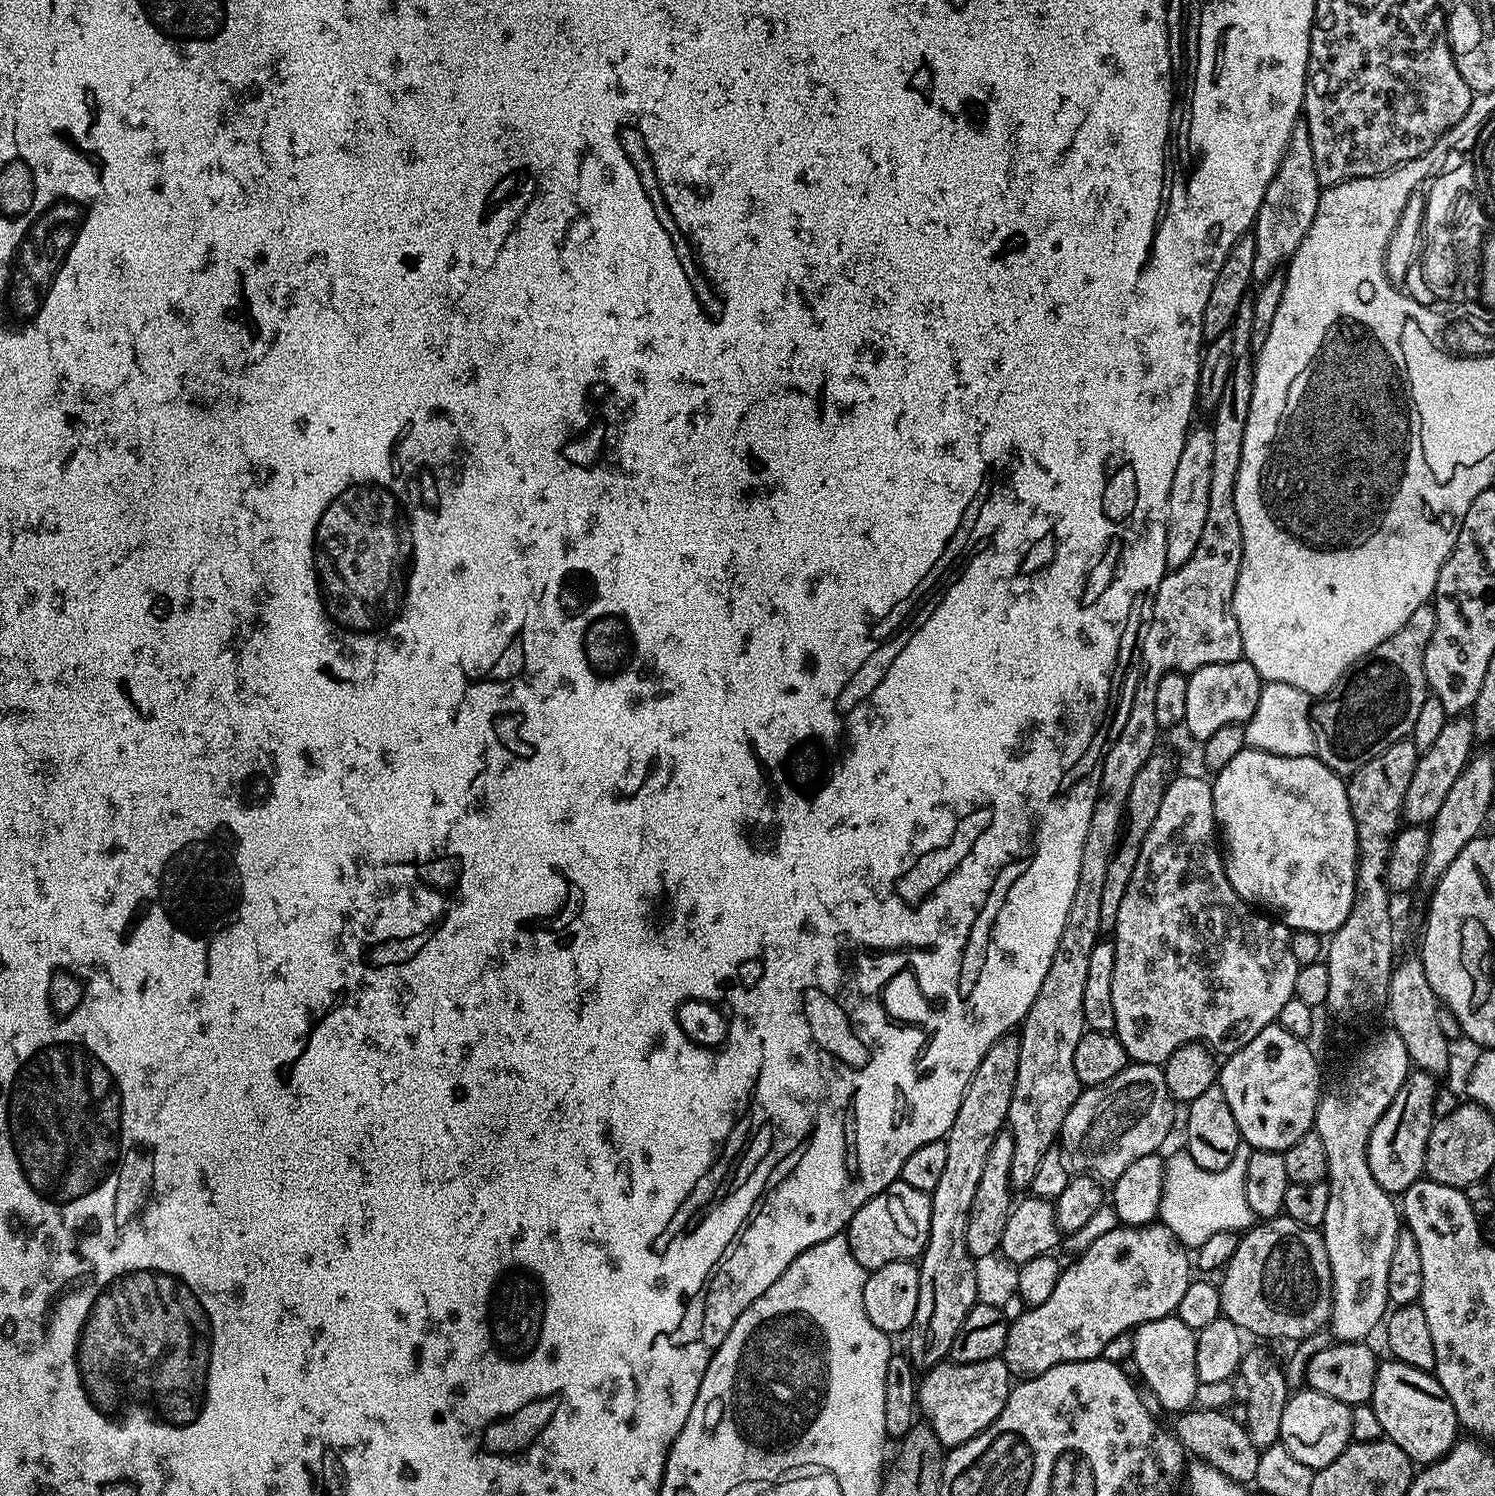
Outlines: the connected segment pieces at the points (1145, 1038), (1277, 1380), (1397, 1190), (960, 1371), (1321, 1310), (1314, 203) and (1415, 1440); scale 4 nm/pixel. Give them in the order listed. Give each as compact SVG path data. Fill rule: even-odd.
M1180 776L1171 781L1165 790L1162 804L1158 809L1158 816L1154 819L1154 824L1146 834L1145 840L1141 844L1141 852L1138 854L1137 865L1134 866L1133 878L1126 887L1125 897L1118 909L1118 920L1114 933L1114 943L1116 946L1116 961L1114 962L1114 974L1112 975L1112 1015L1114 1017L1114 1034L1122 1042L1129 1061L1138 1064L1158 1064L1163 1065L1171 1058L1179 1047L1189 1042L1203 1042L1205 1045L1216 1048L1228 1048L1235 1050L1245 1047L1255 1035L1259 1034L1267 1024L1273 1023L1279 1017L1282 1006L1286 1006L1288 1000L1294 996L1294 982L1300 969L1301 961L1296 960L1296 952L1292 949L1292 936L1287 924L1280 928L1268 928L1264 924L1264 919L1260 920L1263 911L1258 910L1252 916L1256 908L1248 912L1252 904L1244 908L1248 901L1240 904L1243 898L1236 900L1239 896L1230 886L1228 870L1220 872L1220 867L1226 864L1225 857L1216 860L1217 854L1222 852L1218 843L1218 825L1214 814L1214 798L1212 797L1211 783L1200 776ZM1260 948L1268 952L1268 956L1260 956Z
M1256 1348L1253 1352L1252 1349L1245 1351L1240 1369L1231 1381L1235 1396L1235 1407L1240 1407L1239 1419L1242 1421L1245 1430L1249 1432L1250 1440L1259 1450L1270 1447L1277 1443L1280 1438L1282 1410L1290 1395L1284 1371L1281 1361L1276 1361L1270 1353Z
M1413 1071L1404 1080L1402 1090L1394 1094L1394 1102L1378 1118L1368 1143L1370 1174L1390 1194L1402 1194L1410 1185L1421 1179L1424 1172L1424 1155L1434 1123L1434 1102L1438 1091L1433 1073Z
M1003 1359L979 1360L978 1362L941 1362L931 1365L928 1373L922 1376L918 1384L918 1404L928 1417L927 1423L936 1432L940 1443L945 1446L965 1444L970 1438L974 1438L982 1430L986 1430L1002 1414L1002 1410L1008 1401L1014 1387L1013 1373L1008 1371Z
M1289 1216L1265 1219L1247 1229L1239 1237L1237 1249L1222 1268L1224 1277L1218 1280L1220 1311L1245 1333L1256 1336L1292 1336L1302 1341L1323 1329L1332 1319L1332 1269L1326 1254L1323 1235L1315 1228L1294 1222Z
M1297 122L1290 134L1288 149L1284 151L1282 162L1266 190L1264 201L1256 215L1253 281L1268 280L1291 260L1302 238L1306 238L1314 222L1321 191L1322 185L1314 166L1314 150L1310 142L1307 123Z
M1388 1358L1376 1369L1370 1403L1374 1414L1378 1414L1378 1422L1382 1422L1384 1436L1393 1440L1417 1465L1435 1464L1458 1439L1456 1411L1448 1392L1442 1390L1432 1372L1424 1372L1398 1359Z

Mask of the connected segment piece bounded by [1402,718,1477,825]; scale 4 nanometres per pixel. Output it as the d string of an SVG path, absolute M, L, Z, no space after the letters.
M1452 718L1439 731L1438 738L1435 739L1433 746L1420 753L1420 760L1414 766L1414 778L1410 778L1410 787L1406 789L1406 798L1404 799L1402 816L1409 825L1427 825L1436 817L1438 810L1442 810L1442 802L1446 802L1446 794L1450 794L1450 786L1454 786L1454 781L1458 779L1458 774L1462 774L1462 770L1467 766L1474 752L1472 744L1475 745L1476 743L1476 731L1471 719Z

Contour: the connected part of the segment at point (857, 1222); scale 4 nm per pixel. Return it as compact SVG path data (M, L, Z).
M897 1182L891 1184L884 1192L870 1197L863 1206L856 1211L854 1218L848 1223L846 1235L852 1255L858 1258L858 1262L866 1270L875 1270L886 1266L895 1260L915 1261L923 1253L928 1244L928 1235L930 1234L930 1222L932 1221L932 1197L927 1192L918 1190L914 1186Z

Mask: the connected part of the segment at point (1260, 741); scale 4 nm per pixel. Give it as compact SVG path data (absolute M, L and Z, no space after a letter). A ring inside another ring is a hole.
M1265 683L1261 690L1261 697L1258 698L1257 709L1244 724L1245 745L1270 754L1298 758L1313 755L1316 752L1317 739L1314 716L1310 711L1310 697L1289 684Z

